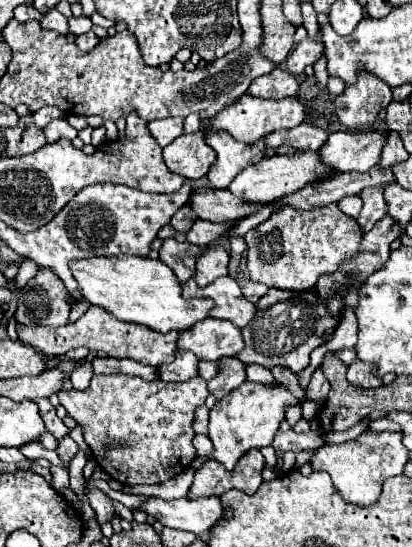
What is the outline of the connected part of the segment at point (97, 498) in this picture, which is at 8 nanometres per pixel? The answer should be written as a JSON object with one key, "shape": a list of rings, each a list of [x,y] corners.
{"shape":[[[85,485],[85,493],[87,493],[89,501],[91,501],[93,511],[97,513],[97,521],[99,521],[99,523],[103,523],[103,521],[111,521],[111,517],[115,515],[111,499],[109,499],[101,489],[89,487],[89,485]]]}

